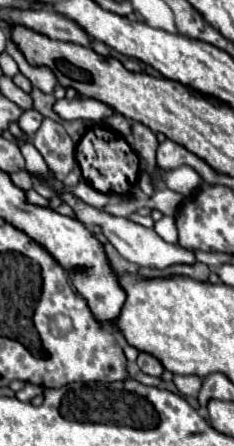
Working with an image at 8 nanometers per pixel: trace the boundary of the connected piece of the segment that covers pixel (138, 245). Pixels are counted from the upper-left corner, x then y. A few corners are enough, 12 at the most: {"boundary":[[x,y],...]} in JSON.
{"boundary":[[56,177],[56,191],[78,221],[98,225],[124,259],[140,267],[194,265],[192,251],[166,243],[128,217],[80,201]]}

